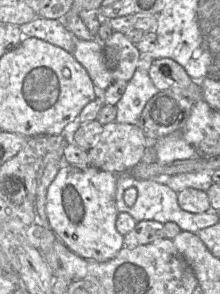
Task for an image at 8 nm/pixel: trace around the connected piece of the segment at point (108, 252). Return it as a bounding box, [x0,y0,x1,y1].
[46,164,125,261]

